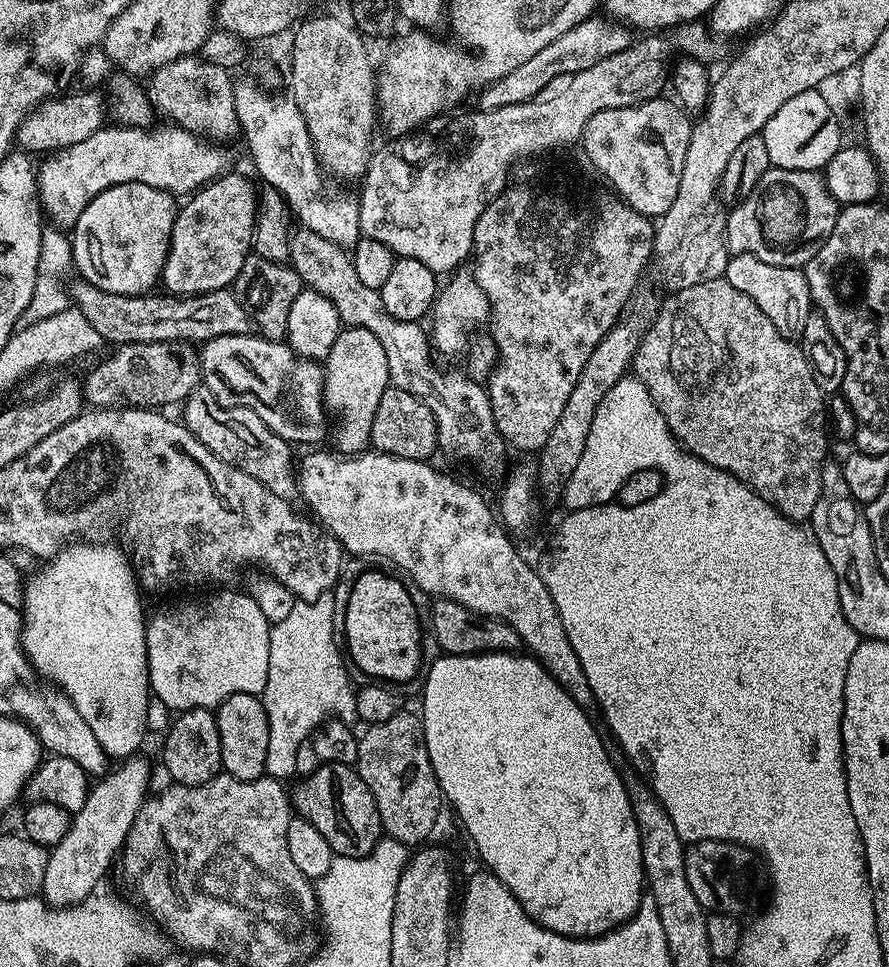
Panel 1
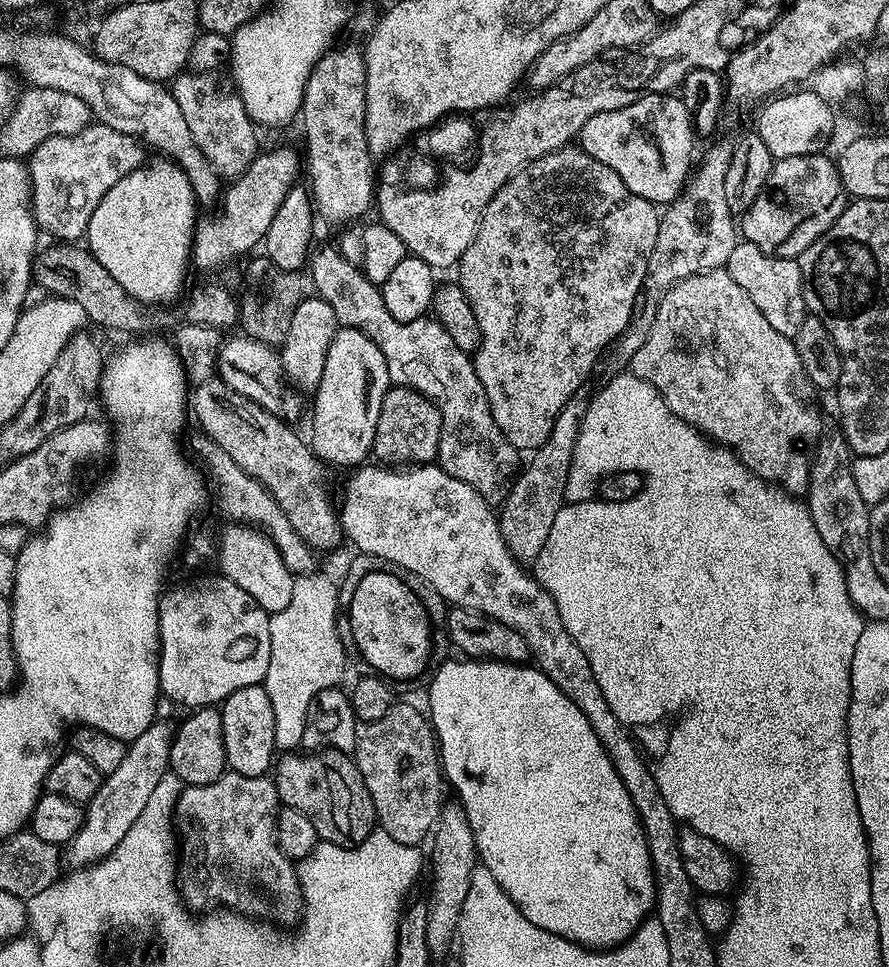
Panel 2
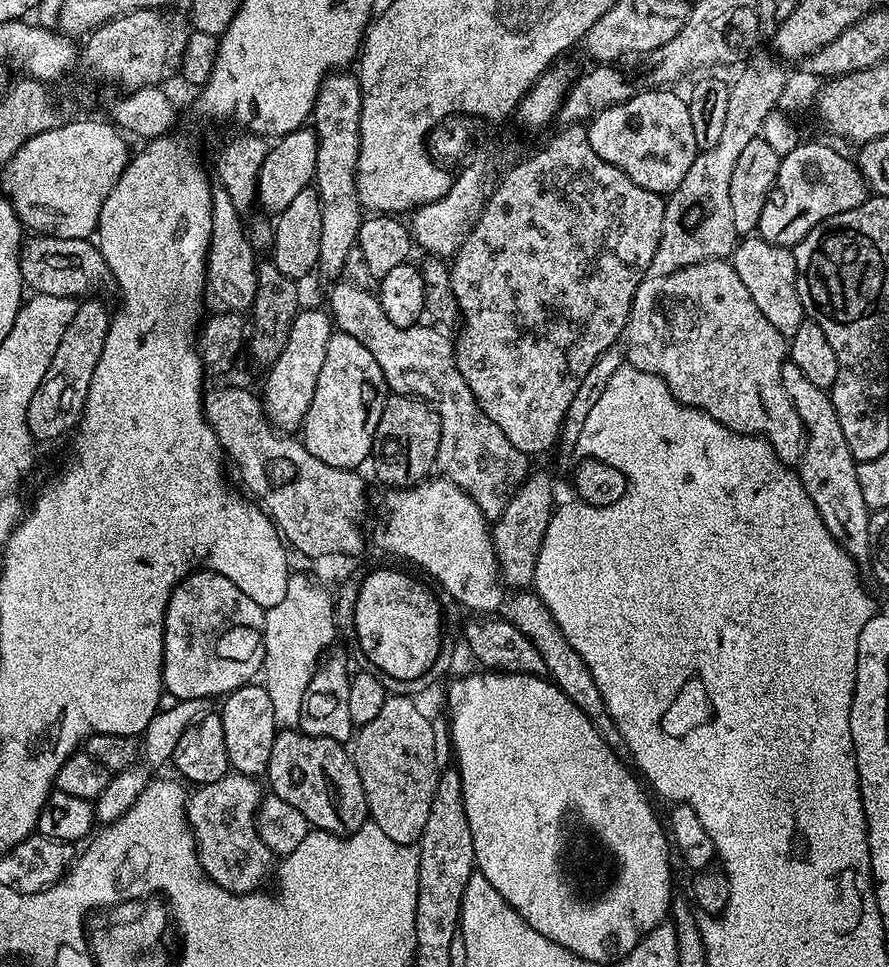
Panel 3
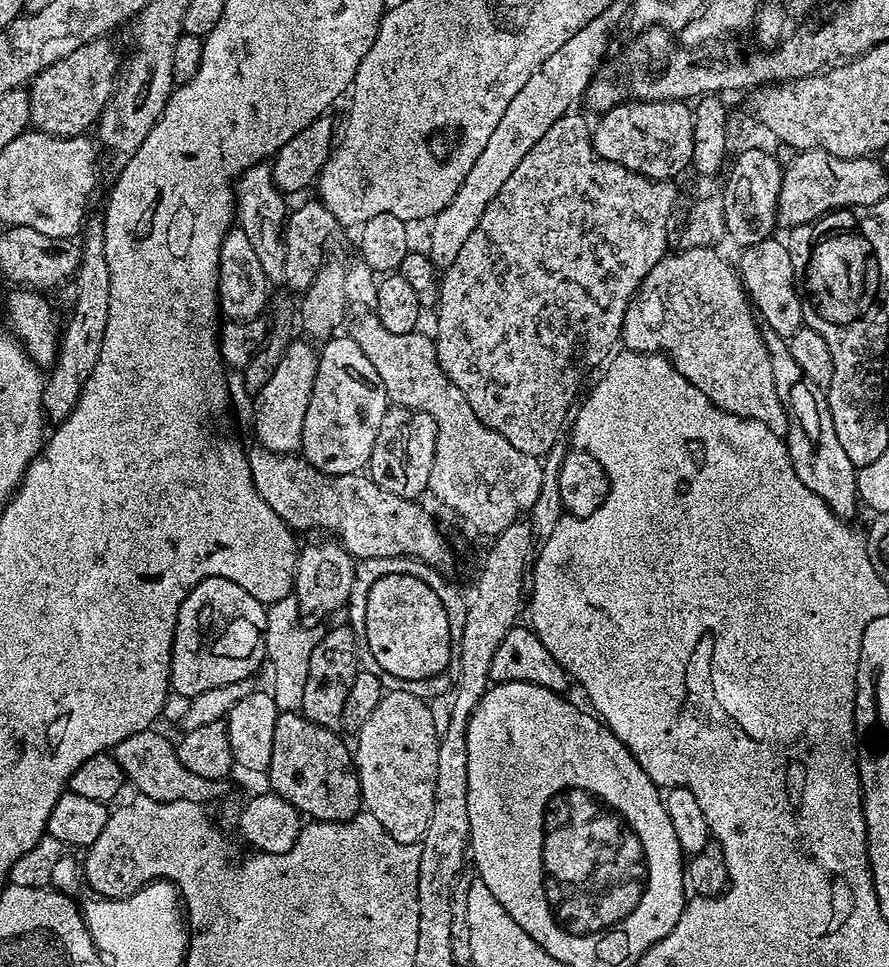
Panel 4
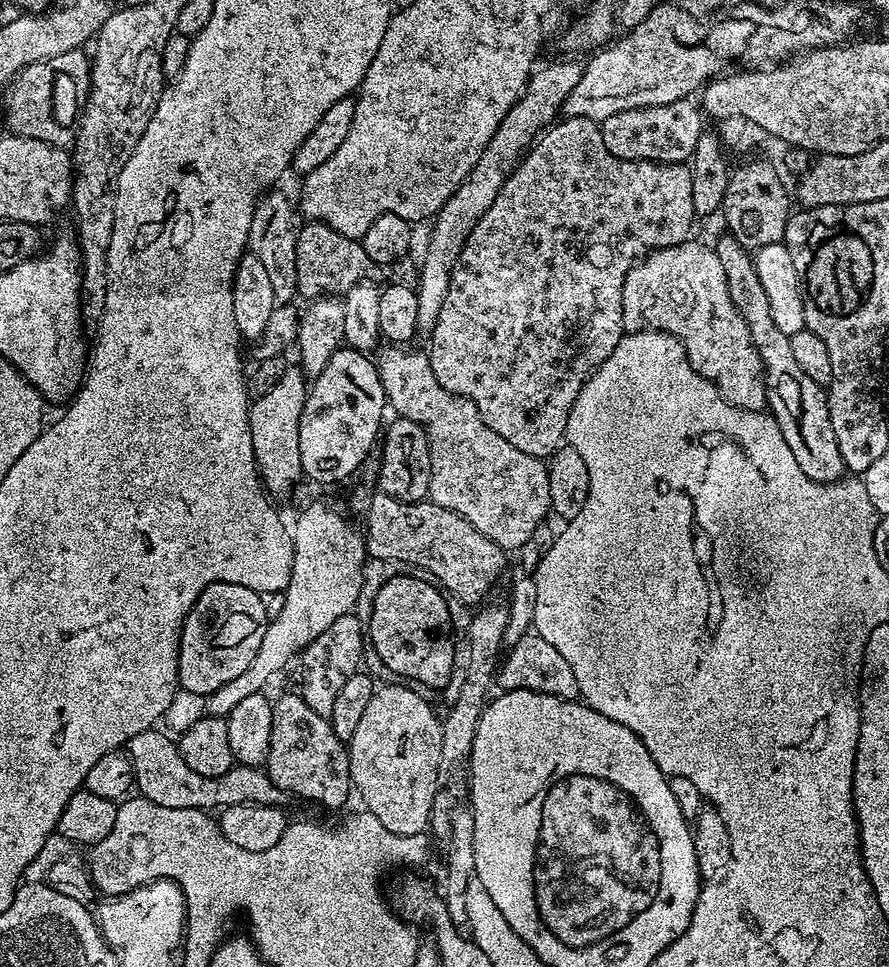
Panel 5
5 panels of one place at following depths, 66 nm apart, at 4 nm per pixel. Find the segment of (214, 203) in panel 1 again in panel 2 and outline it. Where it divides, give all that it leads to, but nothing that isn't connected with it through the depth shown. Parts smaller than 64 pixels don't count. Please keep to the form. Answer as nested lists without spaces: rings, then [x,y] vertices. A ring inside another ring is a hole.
[[[278,148],[266,156],[257,155],[251,166],[223,189],[224,209],[205,220],[203,217],[196,221],[196,230],[192,234],[191,258],[195,267],[197,264],[204,272],[216,272],[239,256],[247,257],[247,252],[263,241],[266,230],[270,230],[274,214],[278,212],[278,206],[282,206],[286,194],[297,187],[296,174],[302,168],[298,152],[297,156],[292,148]]]

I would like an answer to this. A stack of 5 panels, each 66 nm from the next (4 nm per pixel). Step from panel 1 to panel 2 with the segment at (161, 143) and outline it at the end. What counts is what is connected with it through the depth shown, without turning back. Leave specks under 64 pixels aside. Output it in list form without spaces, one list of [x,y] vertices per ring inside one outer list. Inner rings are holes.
[[[93,122],[73,136],[59,136],[42,142],[32,151],[27,161],[28,176],[32,180],[32,214],[36,217],[36,226],[41,233],[49,232],[60,242],[80,242],[88,235],[90,218],[102,202],[102,198],[122,178],[126,178],[132,172],[141,167],[144,160],[145,145],[137,137],[120,134],[117,130]]]

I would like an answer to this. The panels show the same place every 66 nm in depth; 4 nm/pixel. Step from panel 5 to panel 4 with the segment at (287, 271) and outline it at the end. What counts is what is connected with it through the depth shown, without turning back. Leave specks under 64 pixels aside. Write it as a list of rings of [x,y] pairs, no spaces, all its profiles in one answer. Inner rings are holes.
[[[268,162],[251,164],[234,184],[234,212],[238,217],[238,227],[246,234],[250,246],[254,246],[266,278],[278,286],[284,284],[286,274],[286,246],[284,230],[290,215],[290,204],[287,204],[285,193],[280,191],[272,179],[272,165]]]

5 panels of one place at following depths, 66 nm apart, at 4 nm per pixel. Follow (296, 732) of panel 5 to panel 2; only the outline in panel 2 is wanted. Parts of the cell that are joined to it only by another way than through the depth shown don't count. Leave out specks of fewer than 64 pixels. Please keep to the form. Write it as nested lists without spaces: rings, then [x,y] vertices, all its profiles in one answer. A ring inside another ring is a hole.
[[[328,748],[325,752],[281,755],[274,764],[274,779],[281,805],[298,810],[306,818],[310,818],[310,826],[314,826],[317,837],[325,844],[352,848],[356,844],[366,842],[368,835],[377,827],[378,821],[370,790],[366,790],[366,782],[355,759],[347,752],[336,752],[333,748]]]

